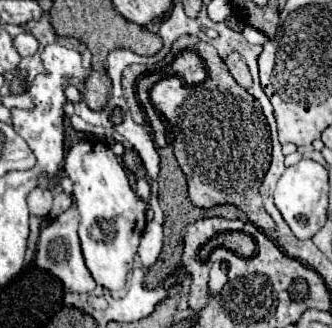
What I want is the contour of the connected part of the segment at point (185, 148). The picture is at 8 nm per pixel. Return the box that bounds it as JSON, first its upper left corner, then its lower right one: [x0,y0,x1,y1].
[151,35,275,231]

